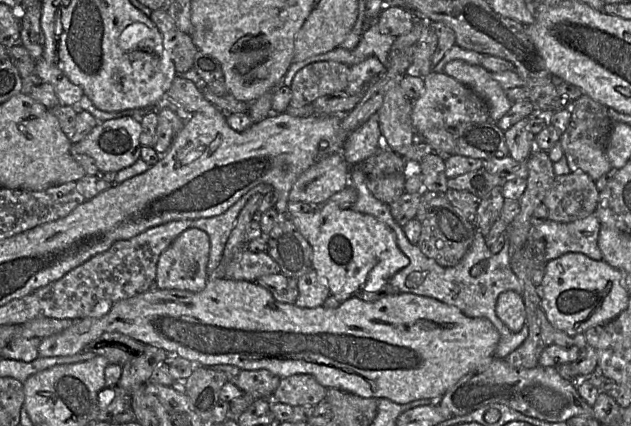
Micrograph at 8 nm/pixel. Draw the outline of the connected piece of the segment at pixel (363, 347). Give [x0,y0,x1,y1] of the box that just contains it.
[38,278,500,404]

